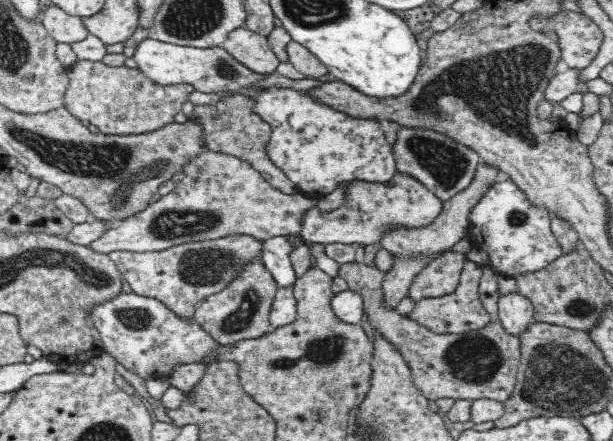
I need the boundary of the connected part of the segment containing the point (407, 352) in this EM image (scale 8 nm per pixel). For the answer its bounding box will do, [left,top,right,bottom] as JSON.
[338,262,520,402]

